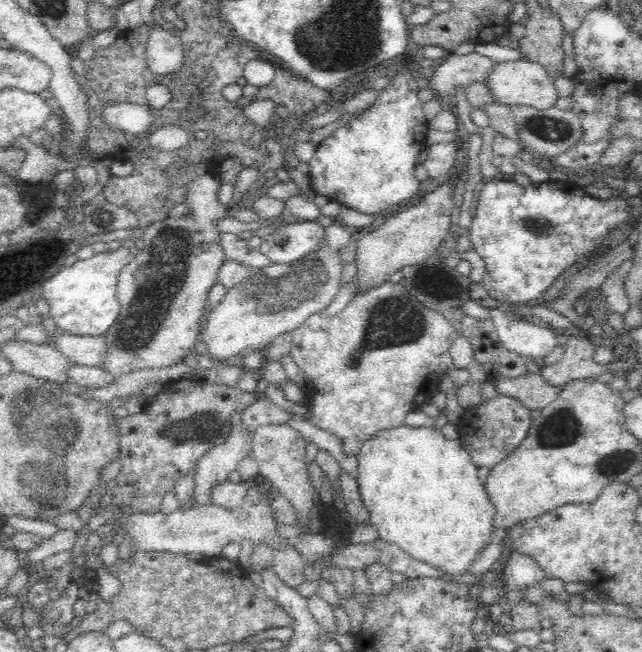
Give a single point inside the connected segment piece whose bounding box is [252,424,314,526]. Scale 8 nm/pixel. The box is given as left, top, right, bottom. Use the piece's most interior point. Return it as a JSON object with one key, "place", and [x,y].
{"place":[279,450]}

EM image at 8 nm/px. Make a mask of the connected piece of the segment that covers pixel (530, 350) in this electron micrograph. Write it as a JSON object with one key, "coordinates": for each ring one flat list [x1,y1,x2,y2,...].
{"coordinates":[[492,310,490,320,498,330,502,348,508,348,510,352,524,358,542,360,558,346,558,332,548,324,536,326,518,316,510,316,504,310]]}

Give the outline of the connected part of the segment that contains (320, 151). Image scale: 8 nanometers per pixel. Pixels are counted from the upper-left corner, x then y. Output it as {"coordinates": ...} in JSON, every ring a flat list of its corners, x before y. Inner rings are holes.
{"coordinates":[[398,74,384,90,380,90,378,102,366,110,362,116,352,118,348,124,340,124,340,128,324,138,316,146,316,154,310,160,310,180,308,186,316,190,318,196,328,196,330,202,338,202,340,206,350,206,364,214,382,214,382,210,390,206,398,206,400,202,414,198,420,190,416,178,416,156,428,142,428,120,424,116,424,104,418,100,418,84,410,74]]}

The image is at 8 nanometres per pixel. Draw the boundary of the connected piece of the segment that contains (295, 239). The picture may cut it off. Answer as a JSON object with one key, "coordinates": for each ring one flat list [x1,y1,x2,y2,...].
{"coordinates":[[316,220,280,224,282,226,264,236,258,246,258,252,266,256,270,264,294,264,294,260,302,260,302,256,318,250,324,240,324,226]]}

